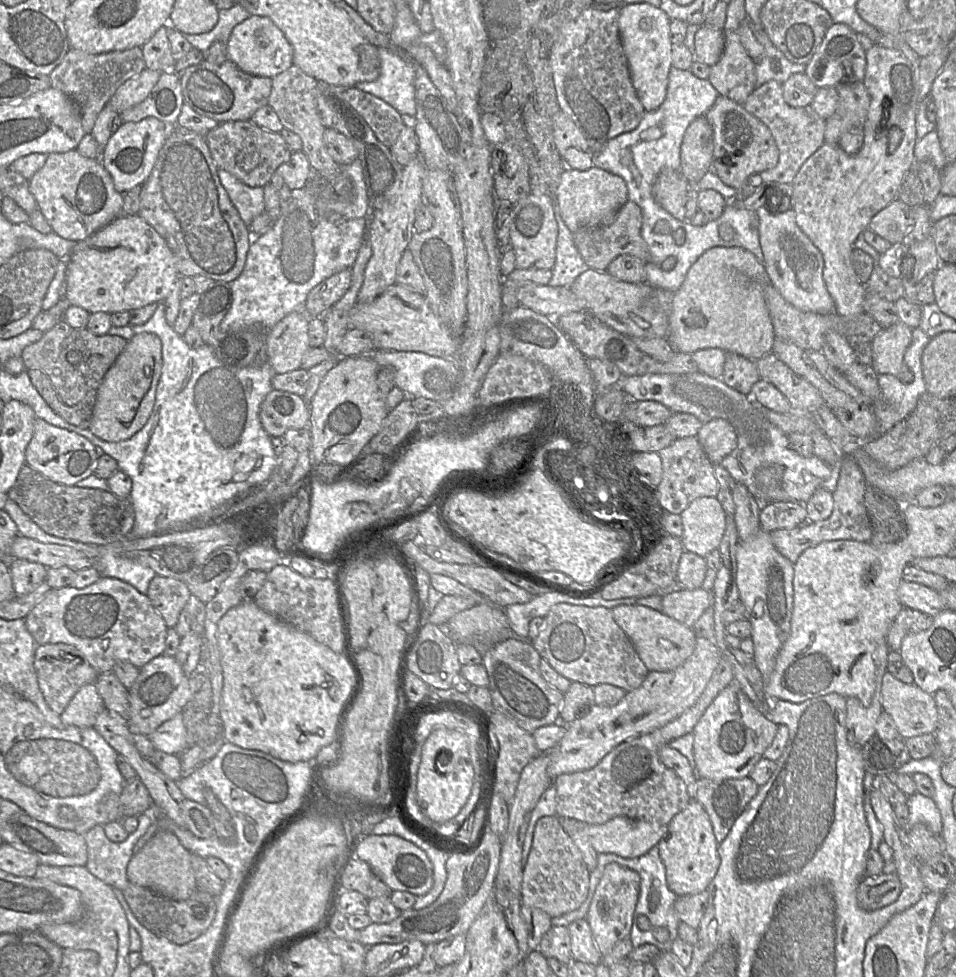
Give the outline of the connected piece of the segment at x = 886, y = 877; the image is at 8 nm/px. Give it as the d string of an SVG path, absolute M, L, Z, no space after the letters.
M896 873L864 876L857 888L857 900L861 908L874 911L892 904L901 892Z

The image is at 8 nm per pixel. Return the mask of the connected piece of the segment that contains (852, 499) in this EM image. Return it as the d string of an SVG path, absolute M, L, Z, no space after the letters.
M845 454L839 463L840 476L837 487L832 493L833 511L829 518L816 522L806 522L793 529L777 529L770 532L771 541L776 550L795 564L799 556L808 548L821 542L833 540L854 540L868 542L872 537L872 527L864 505L867 488L864 476L850 454Z

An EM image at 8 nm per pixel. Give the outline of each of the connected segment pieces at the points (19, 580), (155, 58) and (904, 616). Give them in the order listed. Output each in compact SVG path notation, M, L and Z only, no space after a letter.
M9 559L12 584L16 596L28 594L45 581L47 568L25 559Z
M167 25L161 26L141 48L146 68L165 72L167 68L174 66Z
M903 607L892 621L886 636L889 650L898 651L907 634L924 631L931 626L932 622L933 617Z

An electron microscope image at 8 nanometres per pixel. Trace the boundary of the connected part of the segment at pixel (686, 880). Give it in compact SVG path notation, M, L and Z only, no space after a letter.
M690 800L688 805L671 819L657 846L666 869L668 887L677 897L707 890L720 864L718 844L710 818L697 800Z

